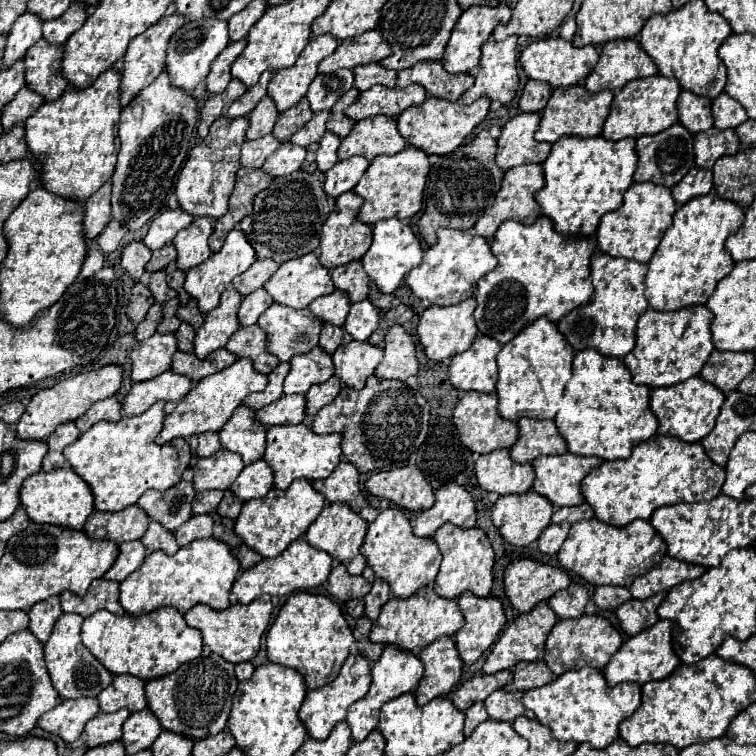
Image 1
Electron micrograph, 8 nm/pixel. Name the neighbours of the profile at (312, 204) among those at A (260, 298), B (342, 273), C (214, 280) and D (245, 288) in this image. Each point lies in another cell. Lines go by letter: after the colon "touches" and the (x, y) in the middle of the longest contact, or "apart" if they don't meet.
A: apart
B: apart
C: touches (248, 241)
D: touches (269, 258)

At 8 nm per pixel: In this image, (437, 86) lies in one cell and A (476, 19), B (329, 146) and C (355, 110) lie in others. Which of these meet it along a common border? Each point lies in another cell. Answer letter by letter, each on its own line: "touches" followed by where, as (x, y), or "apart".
A: touches (450, 71)
B: apart
C: touches (416, 84)

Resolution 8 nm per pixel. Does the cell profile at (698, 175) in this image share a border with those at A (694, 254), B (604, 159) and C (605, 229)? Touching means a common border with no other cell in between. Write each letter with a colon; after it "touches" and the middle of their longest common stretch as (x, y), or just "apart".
A: touches (695, 197)
B: apart
C: touches (673, 197)

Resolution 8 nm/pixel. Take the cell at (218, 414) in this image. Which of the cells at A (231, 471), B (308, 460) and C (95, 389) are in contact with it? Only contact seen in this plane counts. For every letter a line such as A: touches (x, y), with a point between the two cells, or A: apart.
A: apart
B: apart
C: apart

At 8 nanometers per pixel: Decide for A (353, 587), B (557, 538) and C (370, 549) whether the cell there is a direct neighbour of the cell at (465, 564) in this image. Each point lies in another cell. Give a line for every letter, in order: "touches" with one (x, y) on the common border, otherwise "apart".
A: apart
B: apart
C: touches (441, 558)

